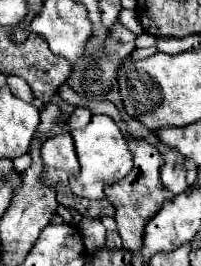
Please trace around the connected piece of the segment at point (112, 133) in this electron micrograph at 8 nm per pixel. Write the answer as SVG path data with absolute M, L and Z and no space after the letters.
M93 115L89 125L85 125L83 129L71 131L71 135L75 141L81 169L79 169L79 175L75 175L75 179L71 179L69 187L71 187L73 195L77 195L77 197L103 199L103 187L107 183L115 183L115 181L123 179L123 175L127 175L127 171L131 171L131 167L133 167L133 155L123 139L123 133L117 129L117 123L111 117Z

